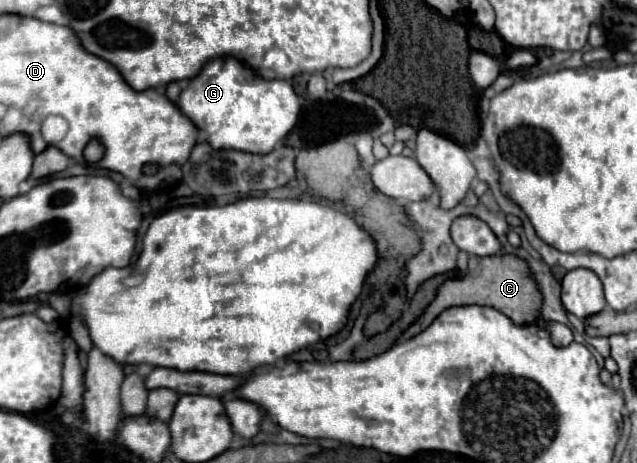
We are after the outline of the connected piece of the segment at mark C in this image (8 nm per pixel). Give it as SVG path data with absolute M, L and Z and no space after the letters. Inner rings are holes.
M492 255L492 257L470 257L468 275L462 279L446 281L440 289L436 299L430 303L430 307L424 311L424 315L410 325L400 341L412 339L420 331L424 331L444 309L458 307L458 305L486 305L502 311L508 315L514 323L536 323L540 317L542 307L542 293L538 289L538 283L528 267L528 263L516 255Z

